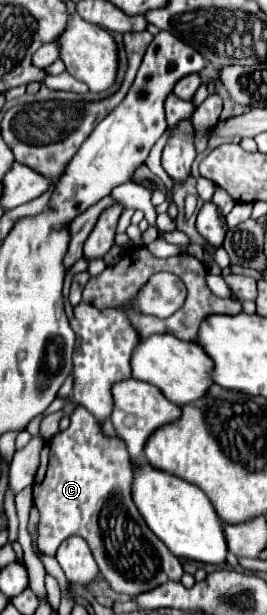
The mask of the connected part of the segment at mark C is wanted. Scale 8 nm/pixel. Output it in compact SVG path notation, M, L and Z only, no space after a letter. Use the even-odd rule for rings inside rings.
M81 405L71 415L71 425L65 431L59 431L55 437L47 441L47 445L41 451L41 469L39 473L43 479L35 479L33 483L33 503L39 509L41 521L39 521L39 539L37 547L41 553L55 557L57 547L71 535L79 535L89 543L89 549L93 551L93 557L99 565L99 571L103 579L109 583L109 587L115 593L123 593L129 597L137 597L149 589L155 589L157 585L171 581L179 581L183 575L183 567L157 537L153 537L151 529L145 525L143 517L137 513L137 507L131 499L131 481L133 481L133 469L129 453L125 451L125 445L119 437L115 437L115 447L109 447L109 437L103 435L97 419L83 409Z

